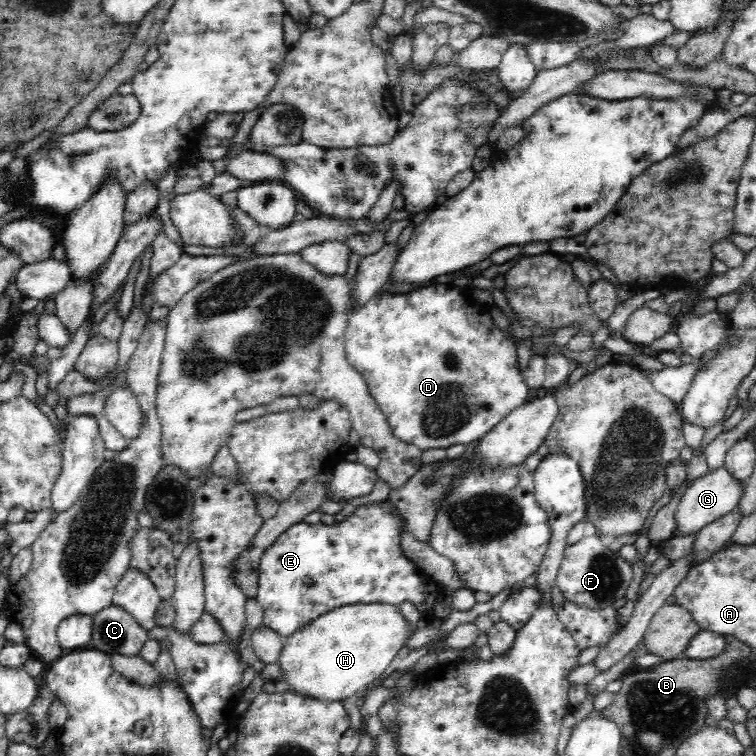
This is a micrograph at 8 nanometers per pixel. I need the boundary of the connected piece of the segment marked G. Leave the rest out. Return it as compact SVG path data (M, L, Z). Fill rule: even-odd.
M718 468L704 476L693 480L684 492L676 512L674 512L674 530L672 536L681 537L695 535L703 526L722 518L732 512L738 505L743 486L734 479L726 468Z

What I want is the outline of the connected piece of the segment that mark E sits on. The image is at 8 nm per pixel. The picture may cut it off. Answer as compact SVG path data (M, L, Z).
M376 502L358 507L350 517L336 526L322 522L308 524L304 521L293 524L262 552L260 558L255 600L263 609L263 625L286 638L320 615L340 606L385 603L398 607L398 604L408 600L422 612L428 612L436 598L432 592L428 592L428 584L432 584L433 580L418 572L414 563L403 556L400 547L402 526L404 522L400 518L390 516Z

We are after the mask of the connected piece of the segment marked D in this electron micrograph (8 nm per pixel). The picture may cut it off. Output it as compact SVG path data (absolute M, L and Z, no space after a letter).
M434 284L423 286L405 293L390 293L389 290L378 292L372 300L369 300L360 310L354 311L348 320L347 332L345 335L345 354L348 363L351 364L367 383L368 392L377 403L378 409L382 411L388 427L394 433L394 437L412 443L421 451L430 448L448 448L453 444L470 444L474 440L488 434L492 427L495 427L510 411L516 407L528 404L527 398L529 389L523 379L523 373L518 365L518 354L515 344L507 339L502 331L496 328L491 316L488 314L488 307L477 304L471 299L471 294L460 293L453 285Z

